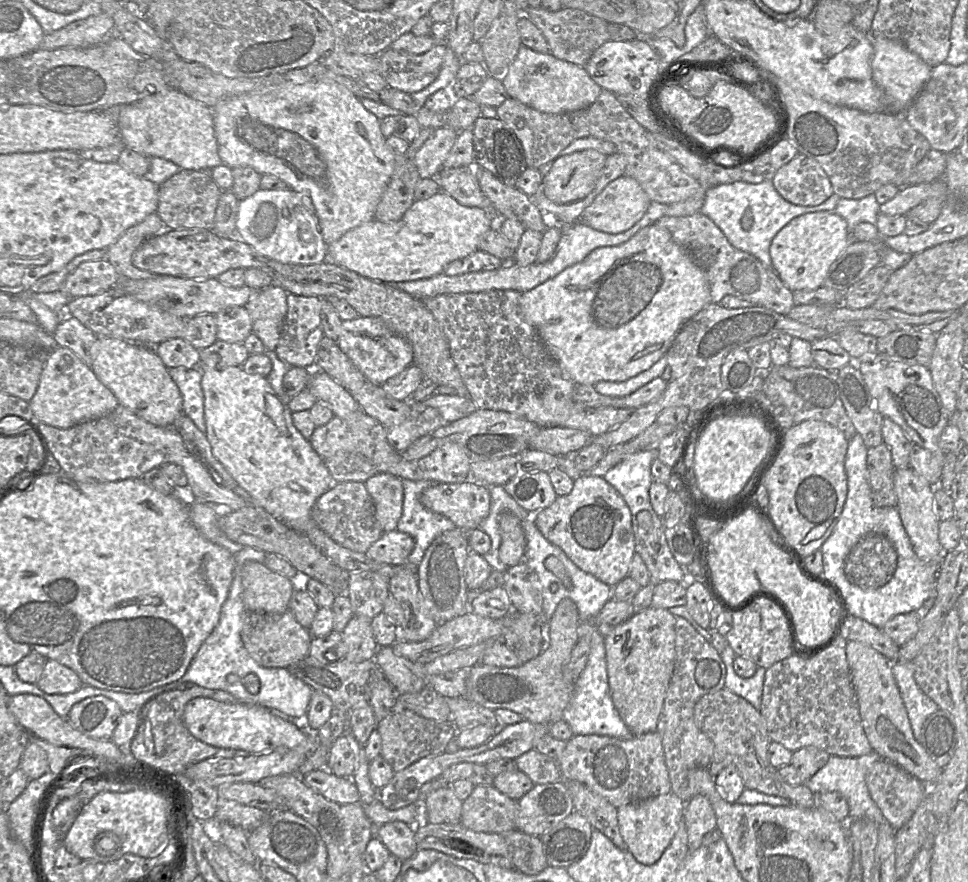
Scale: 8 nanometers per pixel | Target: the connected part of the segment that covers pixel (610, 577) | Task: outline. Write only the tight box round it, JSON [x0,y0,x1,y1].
[534,477,636,588]

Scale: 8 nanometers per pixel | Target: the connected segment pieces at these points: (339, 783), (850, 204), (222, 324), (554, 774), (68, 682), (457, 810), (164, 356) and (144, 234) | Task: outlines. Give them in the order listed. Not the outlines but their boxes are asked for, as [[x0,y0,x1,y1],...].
[[301,768,360,804],[834,194,880,233],[213,306,252,343],[513,749,563,785],[36,659,82,694],[426,786,462,824],[152,338,200,369],[105,212,165,280]]

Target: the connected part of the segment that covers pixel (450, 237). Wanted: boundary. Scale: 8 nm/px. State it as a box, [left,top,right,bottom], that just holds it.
[327,192,495,283]

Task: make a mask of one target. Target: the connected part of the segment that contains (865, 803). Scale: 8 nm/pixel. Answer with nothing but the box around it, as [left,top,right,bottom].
[804,751,887,826]

